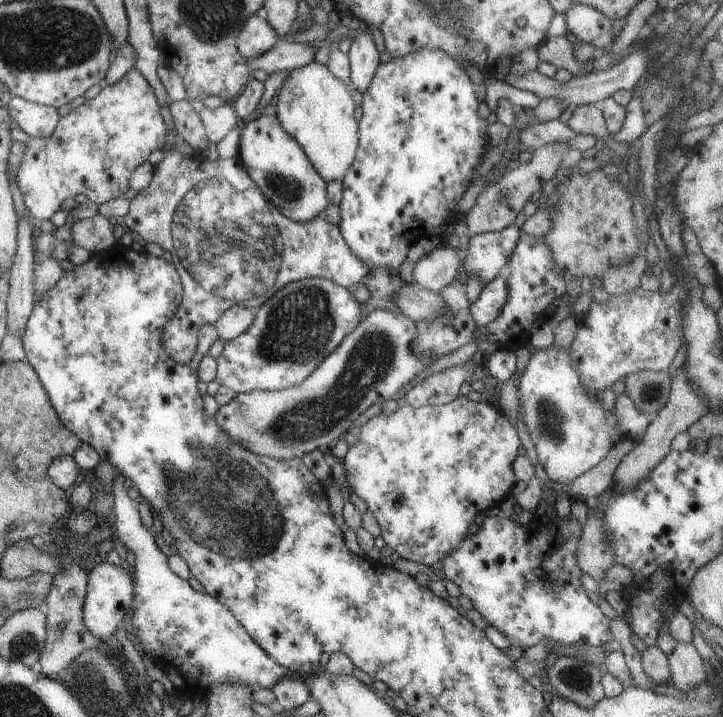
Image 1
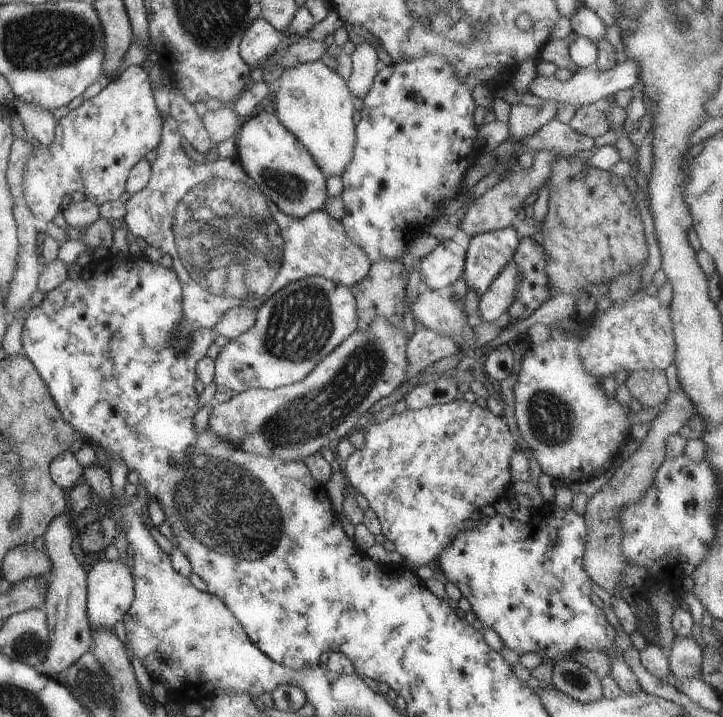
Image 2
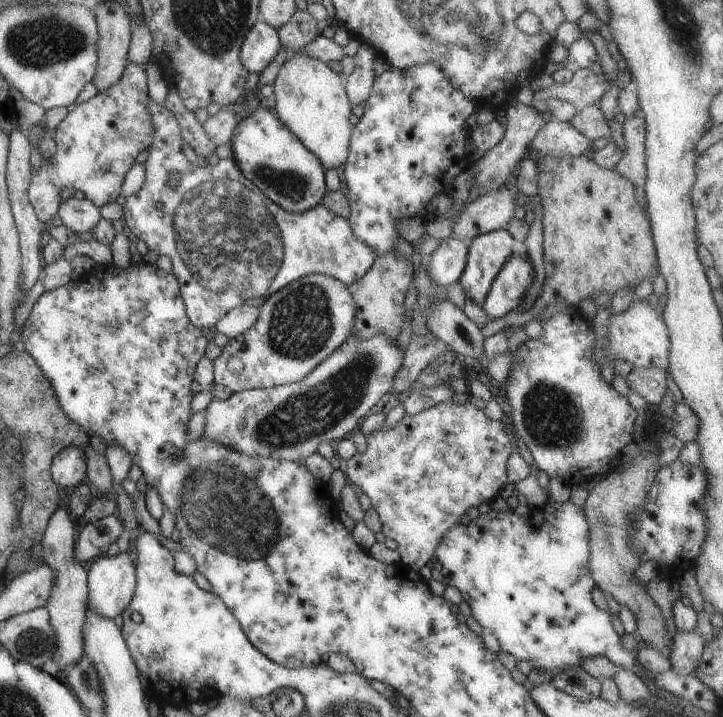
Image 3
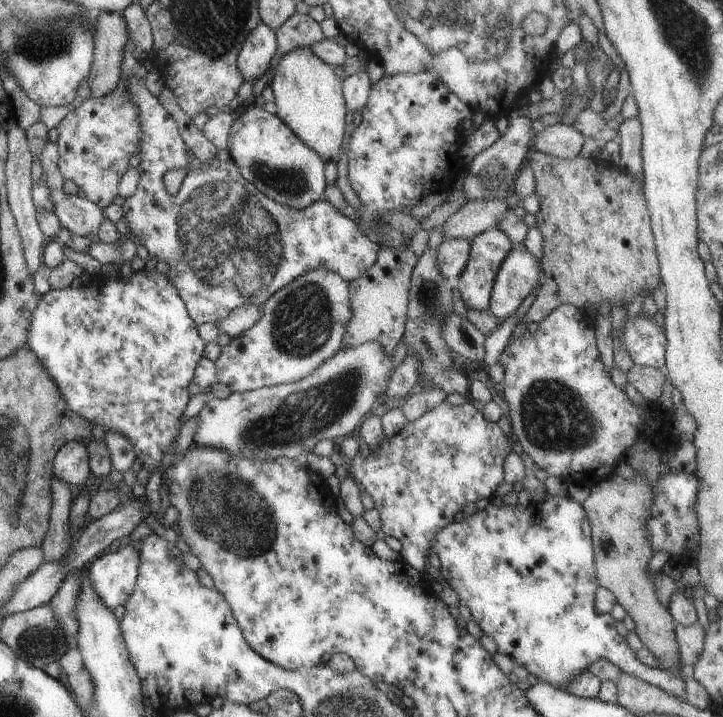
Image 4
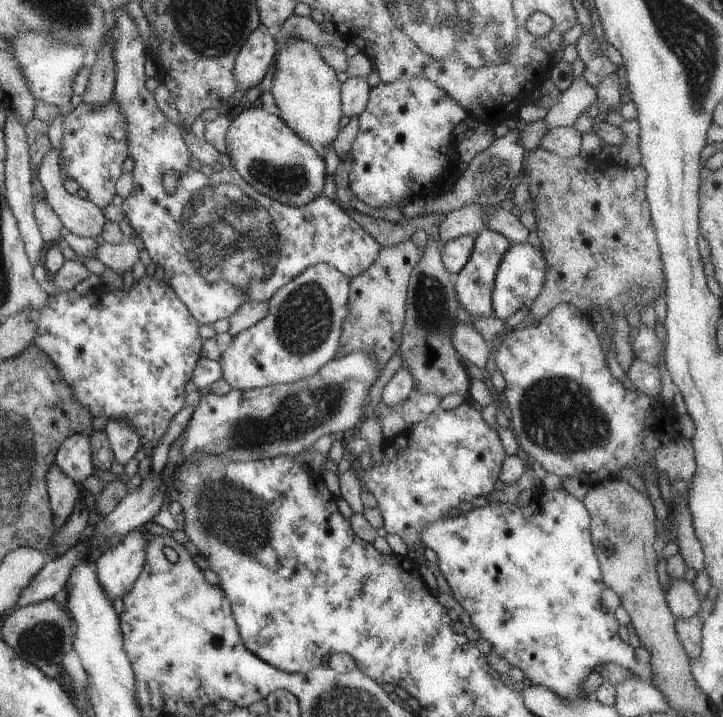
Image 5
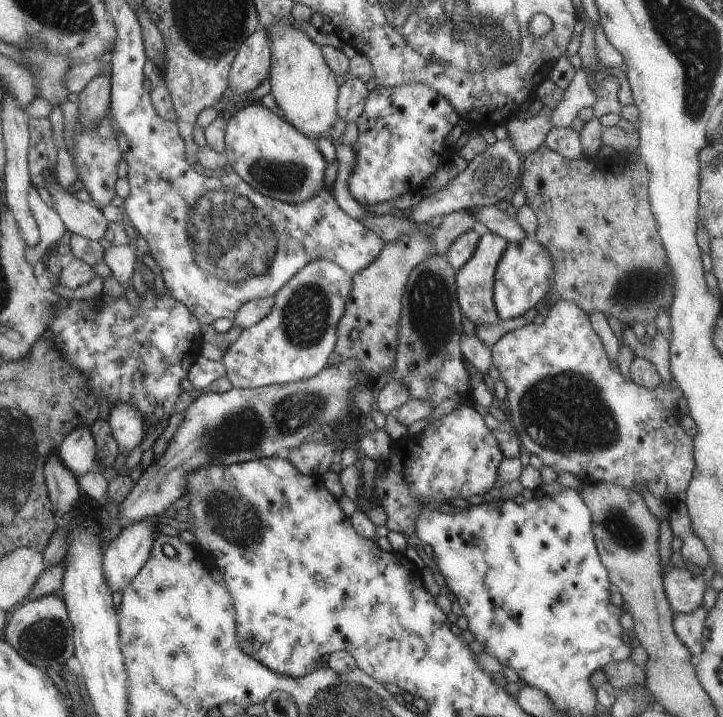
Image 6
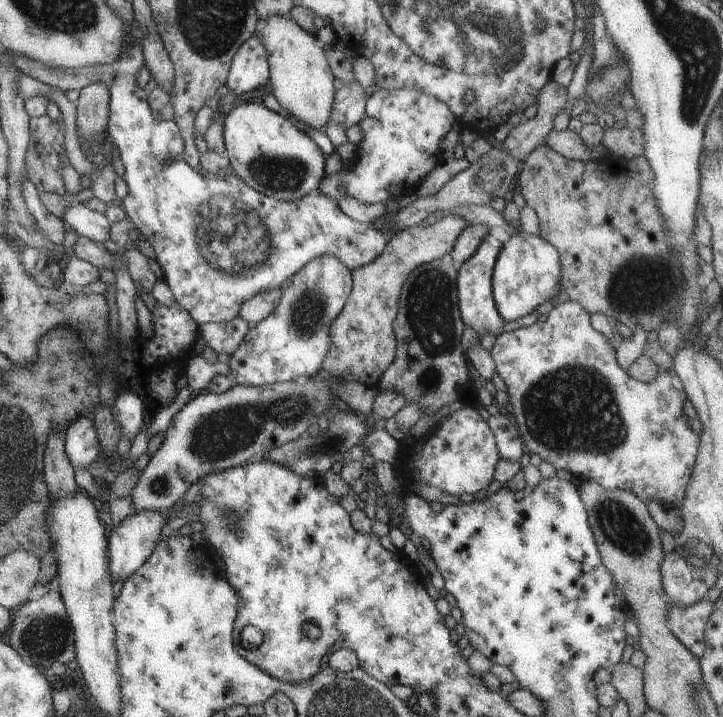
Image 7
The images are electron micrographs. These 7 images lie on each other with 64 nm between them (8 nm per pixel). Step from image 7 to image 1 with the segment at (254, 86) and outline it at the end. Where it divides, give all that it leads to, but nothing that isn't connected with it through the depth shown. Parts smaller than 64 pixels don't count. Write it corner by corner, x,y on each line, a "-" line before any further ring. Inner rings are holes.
251,14
237,34
236,48
243,59
253,58
257,54
267,52
278,38
275,30
264,18

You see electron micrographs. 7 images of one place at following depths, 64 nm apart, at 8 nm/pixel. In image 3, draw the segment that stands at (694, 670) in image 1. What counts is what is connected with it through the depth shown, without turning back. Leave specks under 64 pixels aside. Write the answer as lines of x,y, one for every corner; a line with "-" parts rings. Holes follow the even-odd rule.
696,630
689,632
675,631
672,636
672,649
668,659
673,670
694,674
698,665
698,658
703,650
704,640

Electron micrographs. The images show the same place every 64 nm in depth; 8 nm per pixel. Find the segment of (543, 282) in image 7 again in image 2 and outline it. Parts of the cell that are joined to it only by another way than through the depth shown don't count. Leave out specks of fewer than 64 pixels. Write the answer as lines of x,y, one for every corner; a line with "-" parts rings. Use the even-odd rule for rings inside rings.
509,259
491,281
489,288
480,296
477,322
491,322
506,312
516,295
516,282
518,281
516,274
519,272
513,259

